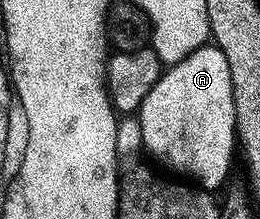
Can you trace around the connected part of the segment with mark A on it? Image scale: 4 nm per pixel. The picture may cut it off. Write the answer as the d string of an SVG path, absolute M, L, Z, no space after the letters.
M207 43L201 49L192 51L192 55L188 55L180 63L169 66L152 87L152 91L144 95L136 119L142 132L142 149L150 152L160 164L167 165L171 174L179 173L174 175L189 179L195 186L207 191L218 191L218 188L221 190L227 184L226 176L229 175L234 161L236 165L238 116L232 95L232 75L228 71L228 59L217 45Z

